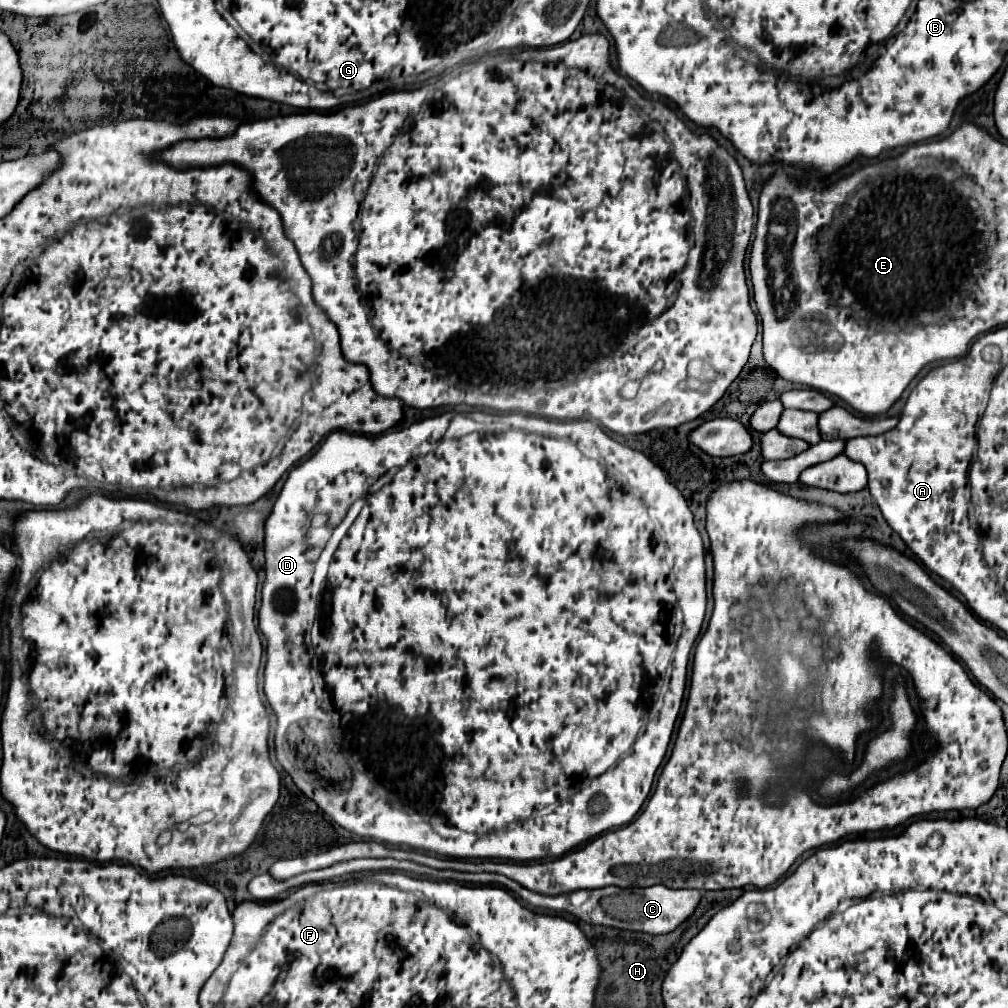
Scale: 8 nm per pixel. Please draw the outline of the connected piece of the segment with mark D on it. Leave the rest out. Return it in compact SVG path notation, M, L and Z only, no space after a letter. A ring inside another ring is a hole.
M471 406L470 412L454 411L446 432L445 428L447 428L447 414L425 418L421 422L411 424L409 428L391 430L391 432L383 432L377 436L351 434L351 432L341 432L341 430L331 432L311 458L307 458L303 464L299 464L297 468L289 472L289 478L285 480L285 486L281 494L277 496L273 512L265 522L265 558L267 558L265 574L267 576L263 582L263 604L259 608L259 630L269 642L269 666L265 664L263 690L265 690L265 698L273 714L277 716L277 732L275 732L277 760L291 774L293 782L299 786L299 790L307 798L315 800L317 806L325 814L329 814L339 826L343 826L345 830L357 836L363 836L375 842L385 842L391 846L409 846L409 848L439 854L439 834L433 828L455 826L457 830L479 834L481 840L473 844L471 850L463 850L463 848L455 850L455 852L471 852L471 854L451 854L449 858L487 858L489 856L489 858L499 858L499 860L513 860L513 862L559 858L567 854L569 850L589 842L591 838L597 838L599 834L611 828L629 824L651 792L655 772L667 754L671 734L675 728L675 720L681 708L685 680L687 680L689 654L699 636L701 622L705 617L707 597L703 540L695 528L693 514L687 506L687 500L667 480L663 470L657 468L653 460L643 452L625 447L622 443L613 440L609 435L617 432L603 428L595 420L587 420L587 418L553 420L549 416L523 414L523 412L499 412L491 408ZM321 512L327 514L327 522L319 528L313 528L311 522L315 514L321 514ZM326 583L327 612L323 612L319 620L315 620L315 628L319 628L319 632L331 632L331 636L319 636L319 640L311 644L317 656L317 664L313 672L313 660L305 656L307 648L303 640L307 626L309 626L309 612L307 612L307 604L311 600L309 588L313 587L313 590L319 594L321 590L324 590ZM668 678L671 678L671 684L669 684L669 692L665 694L665 706L659 712L657 720L647 722L649 710L655 704L663 682ZM325 716L333 718L335 722L333 726L343 728L343 748L351 750L349 764L353 770L353 778L351 778L351 788L343 792L341 790L331 792L327 788L317 788L313 782L309 782L309 778L301 774L295 760L291 760L291 746L287 742L289 726L299 720L309 720L309 718L319 720Z

